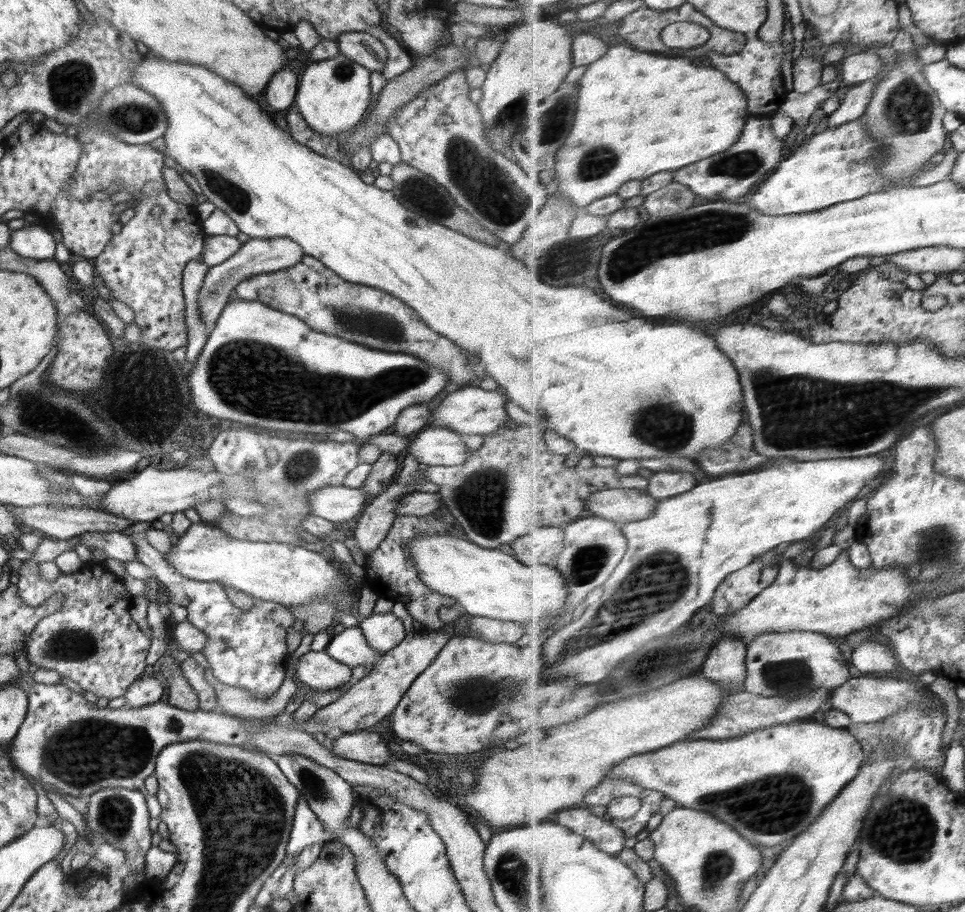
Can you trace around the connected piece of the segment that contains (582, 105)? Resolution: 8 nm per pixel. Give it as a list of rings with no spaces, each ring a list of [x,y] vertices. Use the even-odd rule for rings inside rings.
[[[620,44],[620,46],[614,46],[614,48],[610,47],[608,54],[604,58],[589,65],[588,70],[579,81],[581,84],[580,100],[578,100],[578,112],[573,131],[564,143],[564,146],[559,150],[557,154],[558,166],[556,166],[550,177],[553,186],[557,187],[564,196],[573,198],[571,201],[584,211],[586,206],[592,205],[598,199],[618,193],[627,182],[644,180],[662,171],[684,169],[686,166],[692,166],[706,160],[706,158],[725,153],[726,150],[732,148],[734,144],[740,141],[751,118],[748,112],[749,101],[745,96],[745,91],[741,89],[737,82],[730,80],[726,71],[720,70],[713,65],[688,68],[688,62],[690,62],[688,57],[668,57],[667,55],[638,50],[632,44]]]

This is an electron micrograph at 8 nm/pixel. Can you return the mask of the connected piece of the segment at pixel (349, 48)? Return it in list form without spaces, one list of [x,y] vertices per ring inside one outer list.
[[[367,31],[342,33],[336,41],[342,54],[371,72],[388,69],[387,51],[381,41]]]

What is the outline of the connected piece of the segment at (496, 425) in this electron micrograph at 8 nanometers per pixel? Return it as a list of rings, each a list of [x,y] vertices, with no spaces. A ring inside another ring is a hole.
[[[474,384],[474,386],[463,386],[460,390],[446,396],[432,414],[434,414],[434,420],[438,424],[437,427],[449,429],[464,437],[470,435],[484,436],[496,434],[502,426],[507,425],[510,420],[505,409],[507,403],[508,400],[500,389],[495,391],[482,390]]]

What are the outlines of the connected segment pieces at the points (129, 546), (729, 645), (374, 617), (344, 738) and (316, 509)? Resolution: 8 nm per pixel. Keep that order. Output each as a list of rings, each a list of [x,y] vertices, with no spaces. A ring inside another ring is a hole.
[[[85,532],[79,535],[80,543],[105,552],[107,557],[125,563],[137,560],[136,547],[130,536],[120,532]]]
[[[724,635],[722,642],[710,653],[703,674],[724,685],[730,692],[746,690],[749,648],[740,637]]]
[[[392,612],[372,613],[358,626],[362,629],[370,650],[376,650],[381,656],[395,648],[405,637],[402,620]]]
[[[371,730],[343,733],[328,748],[340,758],[370,765],[386,766],[390,759],[386,740]]]
[[[325,486],[308,493],[310,516],[333,523],[341,524],[358,517],[367,504],[361,488]]]

